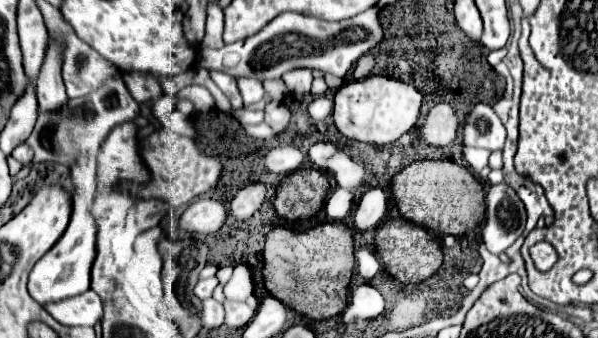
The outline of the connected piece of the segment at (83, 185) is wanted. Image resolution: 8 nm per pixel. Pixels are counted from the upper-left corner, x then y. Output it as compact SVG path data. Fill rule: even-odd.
M79 157L79 163L71 169L71 177L73 183L77 187L77 193L73 195L73 213L71 213L71 221L67 225L67 231L61 235L61 239L35 263L35 267L29 273L29 295L45 305L51 301L61 301L73 295L79 295L83 291L89 289L91 283L91 265L95 259L95 221L89 213L91 209L91 201L95 195L95 163L91 157Z

